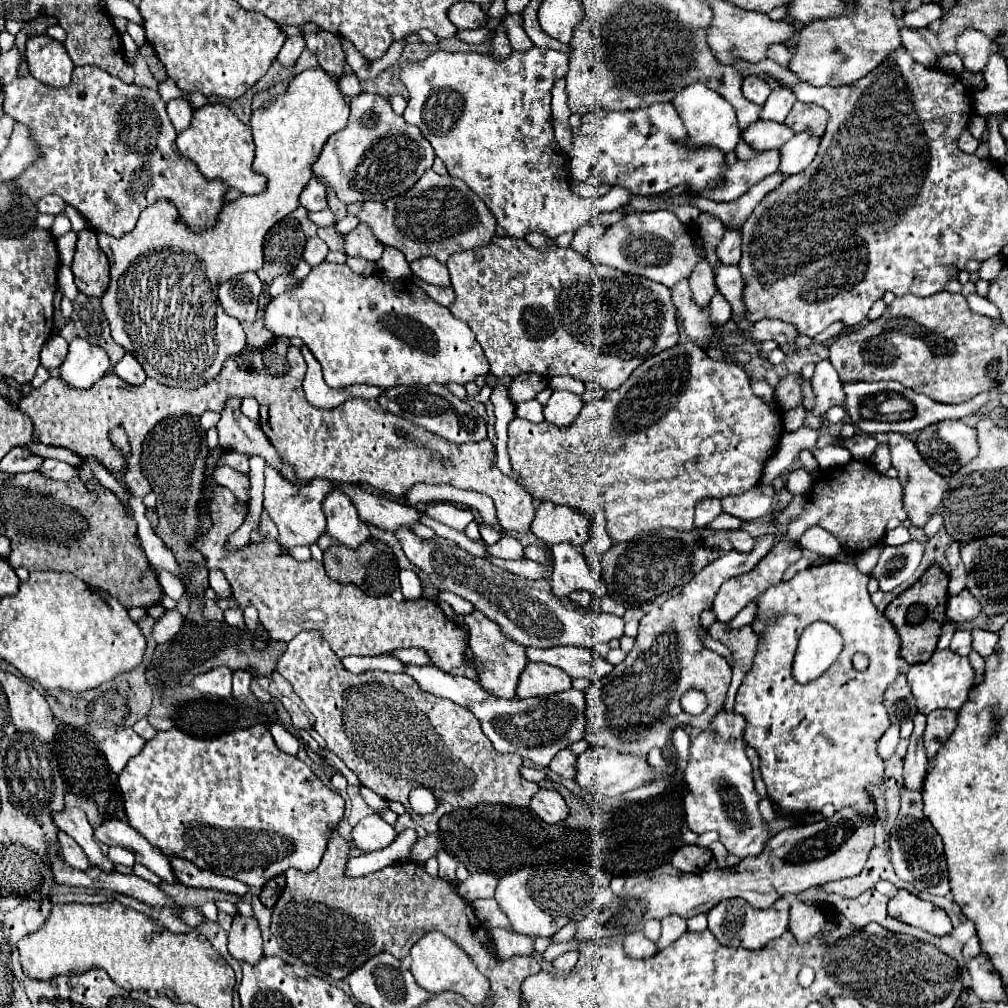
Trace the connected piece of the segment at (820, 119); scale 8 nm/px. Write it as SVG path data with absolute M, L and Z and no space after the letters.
M794 102L784 124L790 126L794 132L802 132L804 128L810 128L816 136L822 136L824 128L826 128L826 120L828 120L828 114L824 112L824 108L820 108L816 104Z

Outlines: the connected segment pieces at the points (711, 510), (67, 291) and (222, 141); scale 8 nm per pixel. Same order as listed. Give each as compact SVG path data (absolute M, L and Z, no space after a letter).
M704 498L698 506L696 506L696 516L694 516L694 524L704 528L708 522L712 522L716 516L722 514L722 506L720 506L720 500L714 500L714 498Z
M60 266L60 270L58 270L58 288L60 288L60 292L62 292L70 302L76 300L78 288L76 288L76 284L74 284L74 276L72 276L70 266Z
M206 104L194 112L188 130L178 134L178 150L196 162L204 178L220 180L228 188L240 190L242 194L258 194L266 188L266 178L252 172L254 142L250 128L238 120L238 116L226 104Z

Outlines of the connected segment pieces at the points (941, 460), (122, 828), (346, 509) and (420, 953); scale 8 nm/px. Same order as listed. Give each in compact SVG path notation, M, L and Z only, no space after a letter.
M962 420L936 422L936 426L920 430L916 448L932 470L940 476L952 476L978 454L976 430Z
M106 820L100 826L94 826L94 838L106 846L120 846L130 850L140 864L156 866L156 860L160 860L160 864L168 866L168 858L164 858L156 846L152 846L138 830L132 830L132 826L122 820Z
M334 490L326 496L324 512L328 518L326 532L334 536L340 544L348 548L358 548L370 538L368 526L360 522L360 516L356 514L356 506L352 506L352 500L340 490Z
M428 932L424 934L410 950L412 956L412 964L410 964L410 972L414 974L416 982L428 990L430 994L438 994L442 990L452 990L462 994L468 1002L472 1002L474 1006L482 1004L484 998L490 992L490 982L484 974L480 974L480 970L476 968L476 964L468 958L468 954L464 954L464 950L460 946L456 946L456 942L452 942L448 936L440 934L440 932Z

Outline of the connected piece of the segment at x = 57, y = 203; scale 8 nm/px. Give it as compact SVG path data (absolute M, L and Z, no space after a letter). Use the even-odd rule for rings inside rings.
M44 196L38 200L38 210L46 212L46 214L60 214L64 210L64 200L56 198L56 196Z

